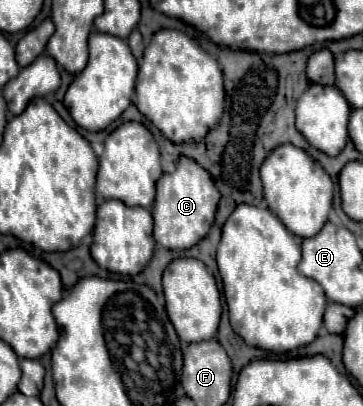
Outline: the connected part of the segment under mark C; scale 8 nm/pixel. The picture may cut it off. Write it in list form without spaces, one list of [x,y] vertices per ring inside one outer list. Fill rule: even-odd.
[[[179,159],[175,173],[165,173],[157,181],[157,197],[151,207],[155,221],[155,241],[171,251],[191,249],[211,229],[219,203],[219,191],[213,179],[193,159]]]

